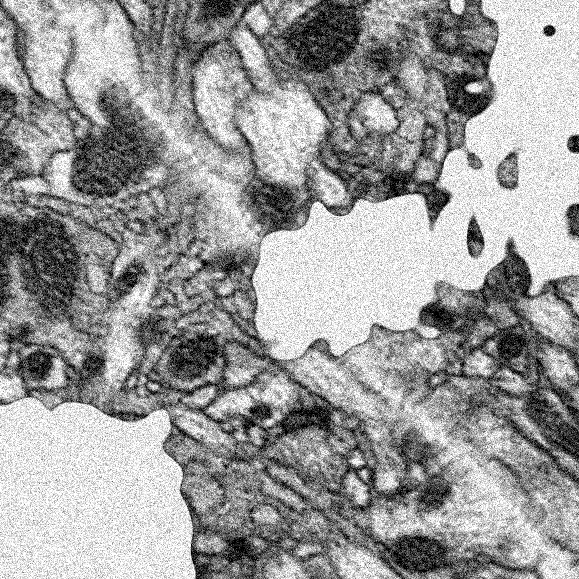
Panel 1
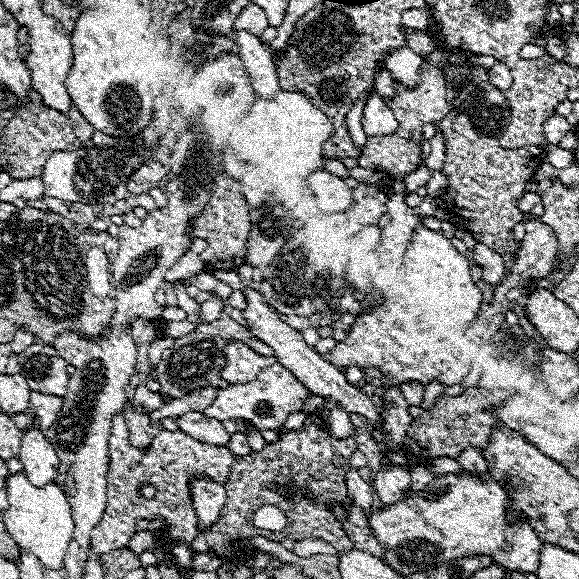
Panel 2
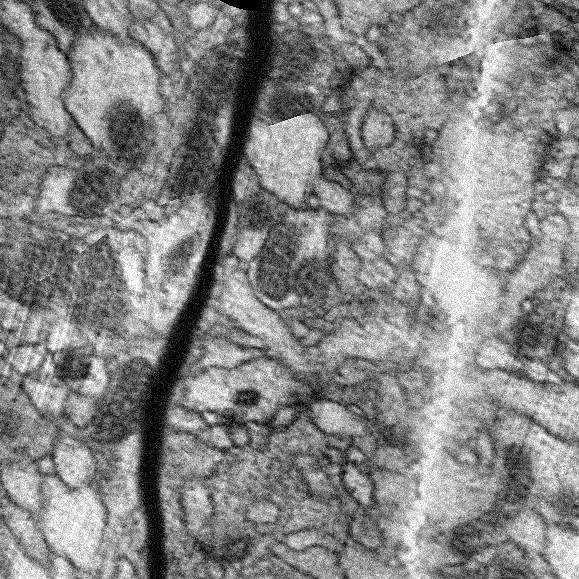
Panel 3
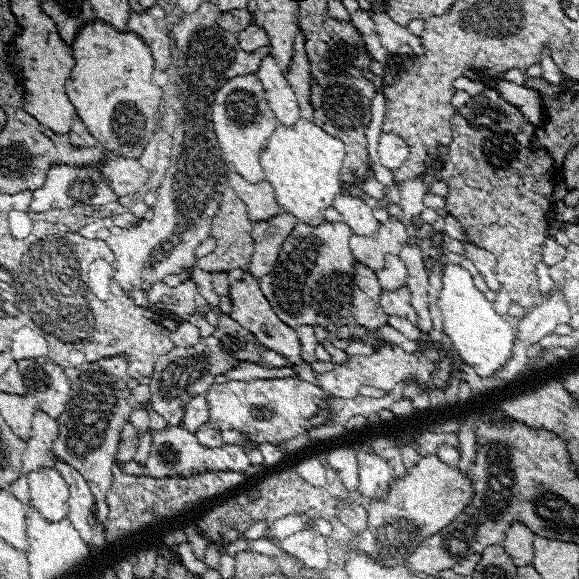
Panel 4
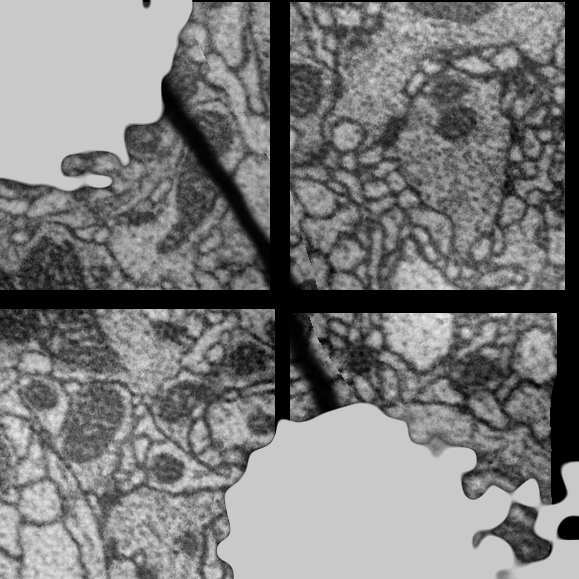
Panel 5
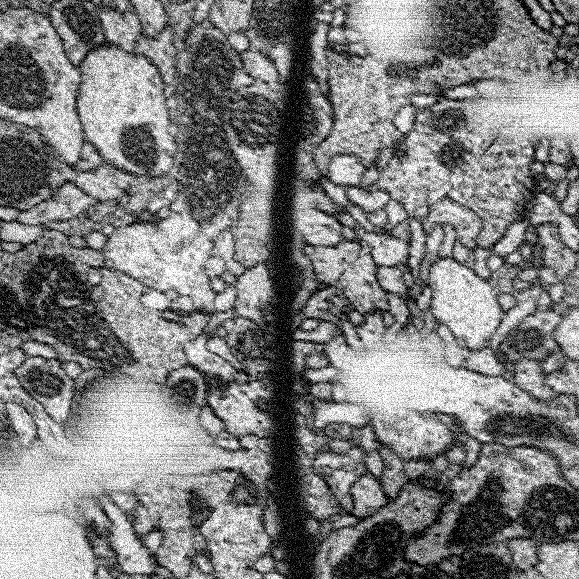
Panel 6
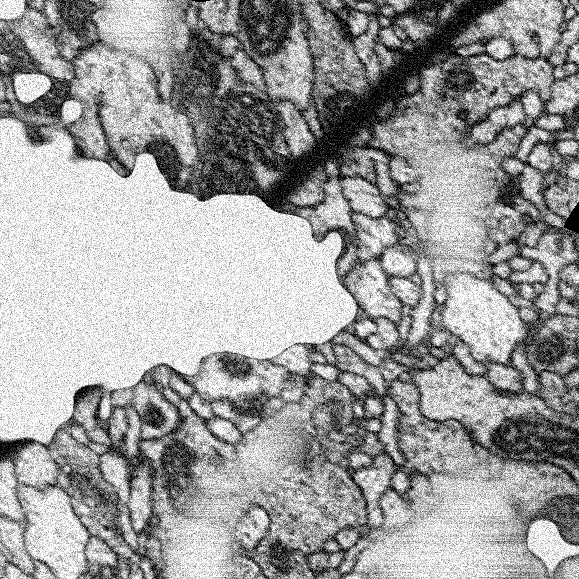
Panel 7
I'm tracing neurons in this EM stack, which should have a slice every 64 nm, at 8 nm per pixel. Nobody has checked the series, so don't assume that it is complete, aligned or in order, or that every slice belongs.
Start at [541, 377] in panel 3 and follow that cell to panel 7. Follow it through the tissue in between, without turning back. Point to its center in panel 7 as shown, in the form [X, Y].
[552, 387]

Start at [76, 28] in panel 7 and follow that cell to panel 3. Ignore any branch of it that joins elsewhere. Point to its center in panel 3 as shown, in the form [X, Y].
[59, 5]

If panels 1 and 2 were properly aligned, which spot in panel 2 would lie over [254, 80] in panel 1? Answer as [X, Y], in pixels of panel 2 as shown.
[253, 80]

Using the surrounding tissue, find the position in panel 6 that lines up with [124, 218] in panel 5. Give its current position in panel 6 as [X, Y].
[125, 225]

